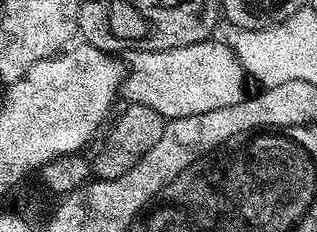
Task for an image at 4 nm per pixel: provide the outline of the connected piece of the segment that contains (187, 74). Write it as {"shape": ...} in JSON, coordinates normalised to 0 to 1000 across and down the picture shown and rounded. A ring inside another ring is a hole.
{"shape":[[[678,172],[492,228],[404,224],[394,246],[401,302],[382,371],[385,431],[445,461],[483,461],[483,478],[521,513],[634,496],[647,478],[685,478],[685,461],[735,461],[735,444],[760,444],[785,401],[785,332],[726,190],[703,181],[700,194]]]}

